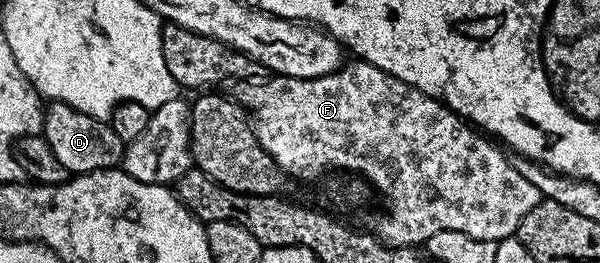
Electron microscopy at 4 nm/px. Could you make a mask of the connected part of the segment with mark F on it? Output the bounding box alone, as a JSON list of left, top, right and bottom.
[232,61,540,247]

